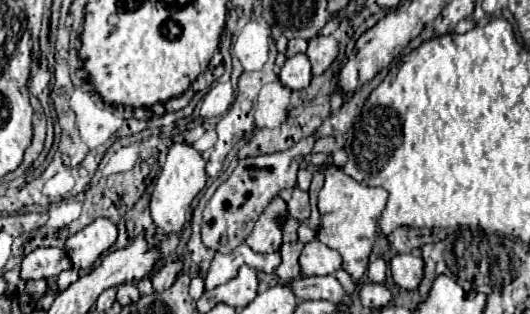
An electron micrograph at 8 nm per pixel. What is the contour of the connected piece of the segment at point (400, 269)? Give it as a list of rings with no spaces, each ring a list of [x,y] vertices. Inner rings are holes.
[[[398,253],[390,259],[390,271],[396,285],[402,289],[418,289],[424,277],[424,261],[416,253]]]

